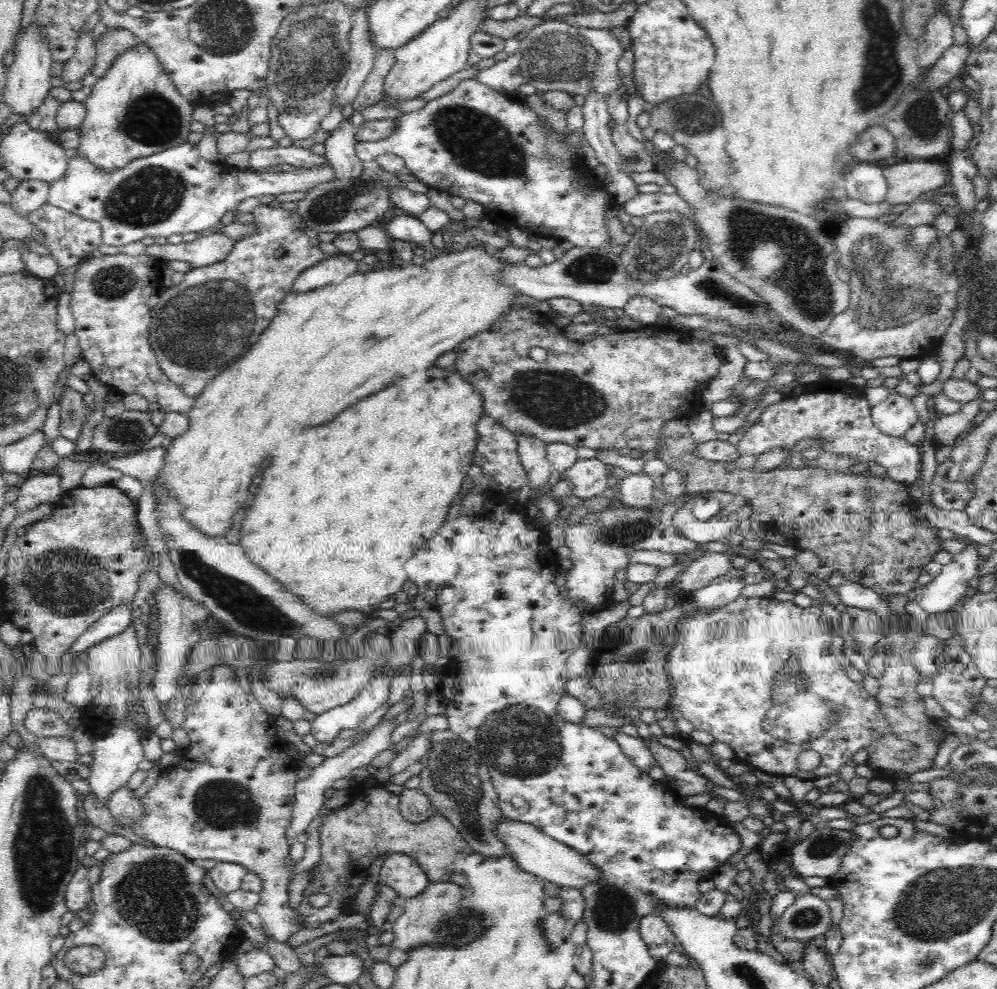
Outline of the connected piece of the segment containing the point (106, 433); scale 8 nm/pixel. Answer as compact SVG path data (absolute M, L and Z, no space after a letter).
M127 411L114 418L104 417L94 428L92 451L130 455L141 448L156 434L158 428L152 423L147 411Z

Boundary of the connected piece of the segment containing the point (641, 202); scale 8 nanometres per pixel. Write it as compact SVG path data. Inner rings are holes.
M636 193L625 204L624 211L630 216L650 216L656 212L678 212L680 215L693 217L691 208L675 194Z

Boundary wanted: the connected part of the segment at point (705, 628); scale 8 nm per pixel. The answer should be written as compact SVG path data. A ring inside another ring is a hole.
M742 595L730 604L724 604L712 612L696 611L692 613L686 611L684 617L678 621L676 645L667 655L666 674L671 686L669 709L680 711L683 718L690 720L696 729L709 732L716 741L728 744L732 748L736 760L754 768L755 771L762 771L769 776L797 776L802 780L814 780L814 778L824 778L835 773L841 773L841 770L852 760L857 750L867 748L874 740L879 740L888 732L888 721L882 713L879 702L869 696L863 686L858 686L852 682L852 675L846 675L841 668L838 668L837 657L830 652L833 634L831 634L828 621L820 607L814 605L802 608L793 601L781 602L775 598L747 598ZM805 750L818 752L822 759L820 765L814 770L804 771L799 768L797 757Z

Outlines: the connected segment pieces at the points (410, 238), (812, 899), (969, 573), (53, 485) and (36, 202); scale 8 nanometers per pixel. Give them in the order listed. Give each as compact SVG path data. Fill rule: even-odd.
M406 214L394 216L388 224L386 224L386 233L392 239L406 240L409 243L428 246L435 239L431 237L429 228L412 215L406 217Z
M807 893L799 896L792 907L773 924L772 928L793 940L806 942L830 928L830 908L817 895Z
M966 544L963 549L954 554L952 561L942 566L941 573L933 578L920 592L917 592L916 602L927 612L927 614L938 614L938 612L949 612L957 608L957 600L964 595L969 587L970 580L974 579L979 572L978 564L980 553L978 544Z
M35 474L22 484L13 505L17 512L26 512L40 504L55 504L62 493L60 475Z
M40 180L21 182L12 194L12 210L23 217L35 212L48 201L50 186Z

